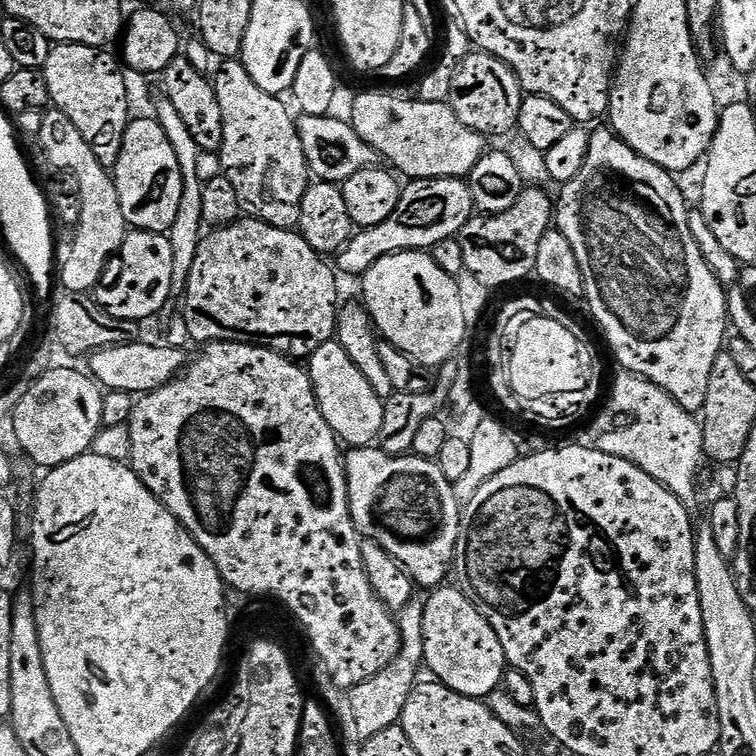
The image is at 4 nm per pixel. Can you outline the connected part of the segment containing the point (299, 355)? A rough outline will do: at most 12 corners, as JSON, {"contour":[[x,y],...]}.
{"contour":[[240,218],[200,241],[182,297],[197,345],[300,362],[335,337],[333,265]]}

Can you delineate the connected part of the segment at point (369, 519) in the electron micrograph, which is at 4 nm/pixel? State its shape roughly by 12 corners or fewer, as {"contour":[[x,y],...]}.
{"contour":[[346,456],[352,521],[417,585],[445,583],[460,509],[436,460]]}

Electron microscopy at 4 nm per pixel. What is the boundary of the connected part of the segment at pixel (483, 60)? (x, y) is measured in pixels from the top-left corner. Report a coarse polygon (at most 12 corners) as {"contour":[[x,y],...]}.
{"contour":[[476,50],[447,103],[491,138],[517,131],[525,95],[509,64]]}

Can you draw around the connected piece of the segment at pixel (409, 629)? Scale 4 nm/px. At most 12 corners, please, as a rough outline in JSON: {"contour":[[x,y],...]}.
{"contour":[[424,605],[399,613],[400,652],[351,689],[360,738],[399,725],[424,664]]}

